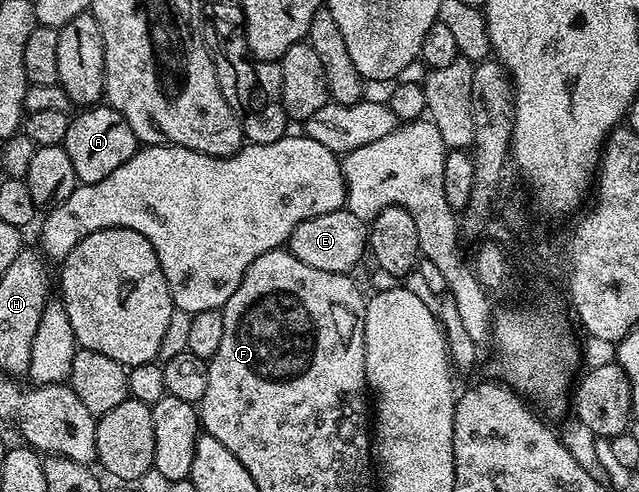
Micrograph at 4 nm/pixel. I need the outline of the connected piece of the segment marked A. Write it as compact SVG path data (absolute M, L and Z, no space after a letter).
M88 106L69 119L62 147L66 154L70 154L70 163L74 166L77 181L93 184L102 182L106 174L114 174L122 162L129 160L138 150L138 141L134 130L130 130L130 122L126 122L118 110L107 106Z

